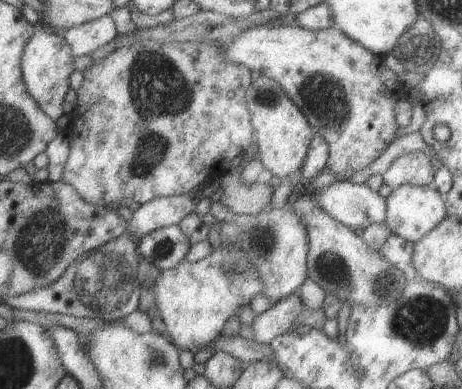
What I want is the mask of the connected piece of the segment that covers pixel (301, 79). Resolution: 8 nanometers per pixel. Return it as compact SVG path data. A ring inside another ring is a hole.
M296 25L256 26L240 34L238 38L224 38L220 50L226 60L248 66L254 74L270 77L284 86L284 90L299 105L320 136L328 142L330 156L327 171L334 175L346 175L349 170L358 174L388 150L401 134L396 124L396 104L406 95L405 84L398 81L394 70L384 66L384 56L380 56L346 35L340 28L308 30Z

